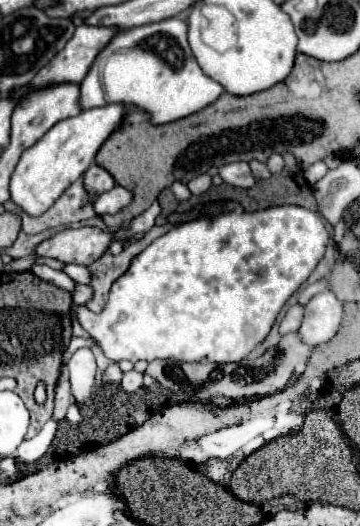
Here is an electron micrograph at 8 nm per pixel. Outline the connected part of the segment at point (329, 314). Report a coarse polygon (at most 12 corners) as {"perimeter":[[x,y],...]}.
{"perimeter":[[335,292],[305,304],[299,328],[309,346],[329,342],[341,324]]}

